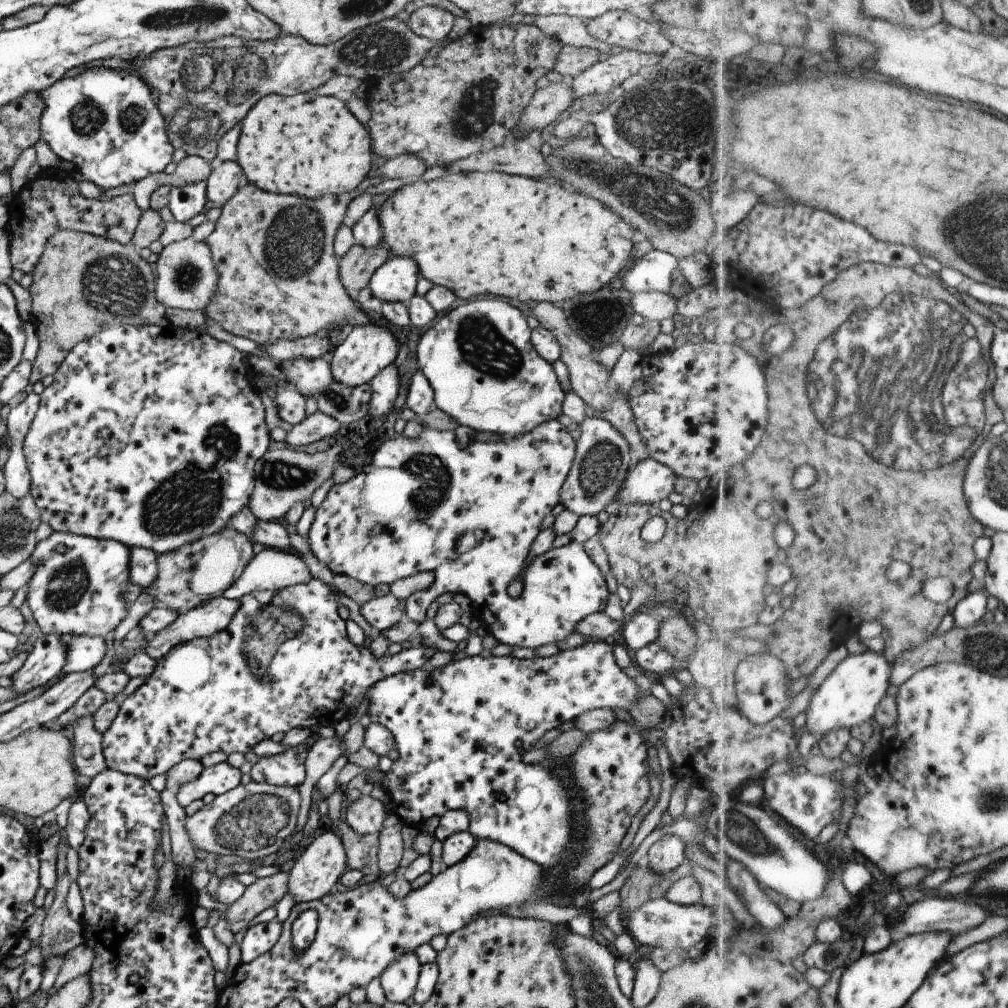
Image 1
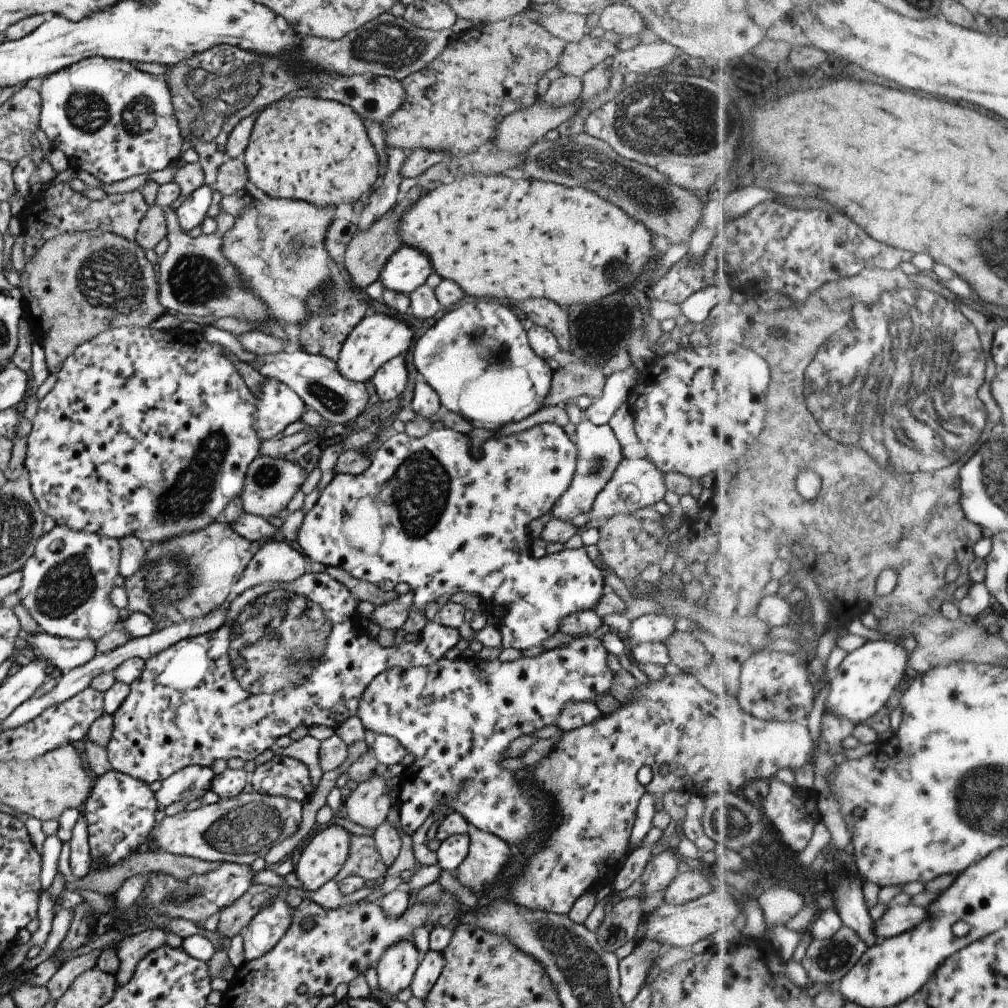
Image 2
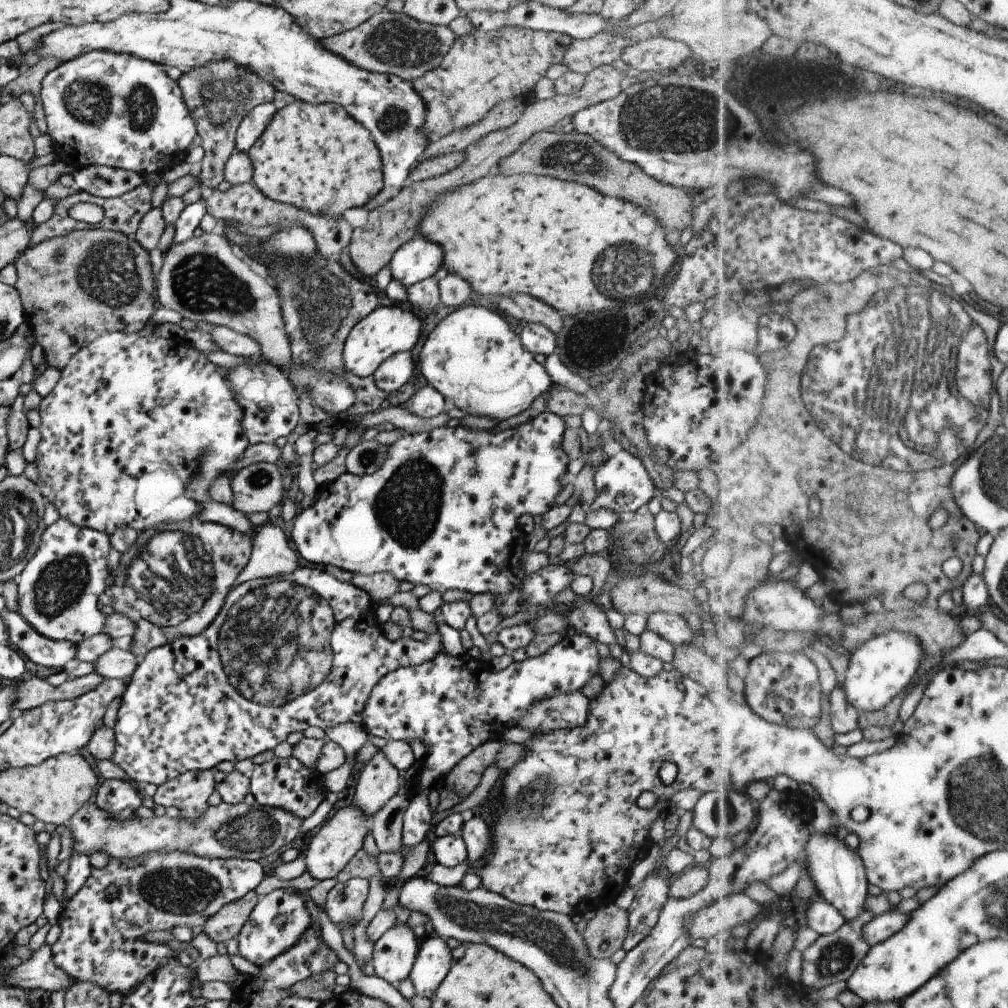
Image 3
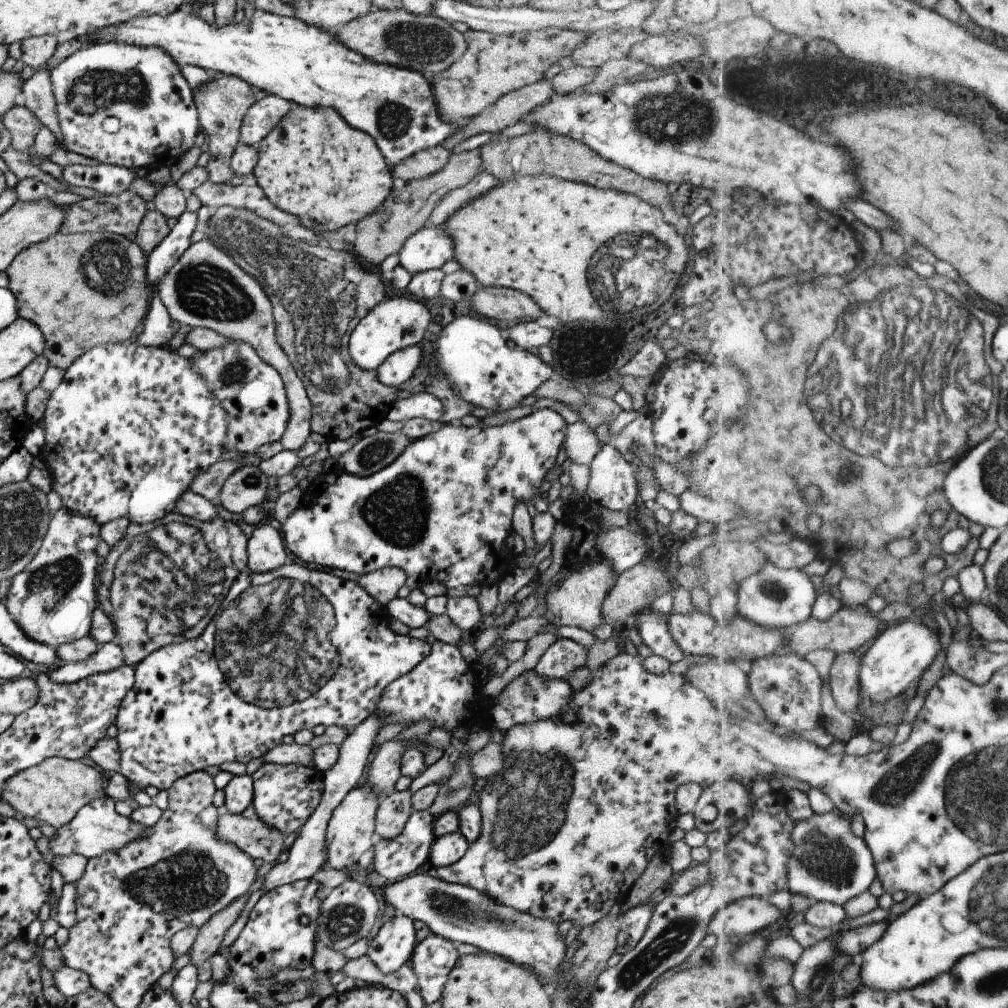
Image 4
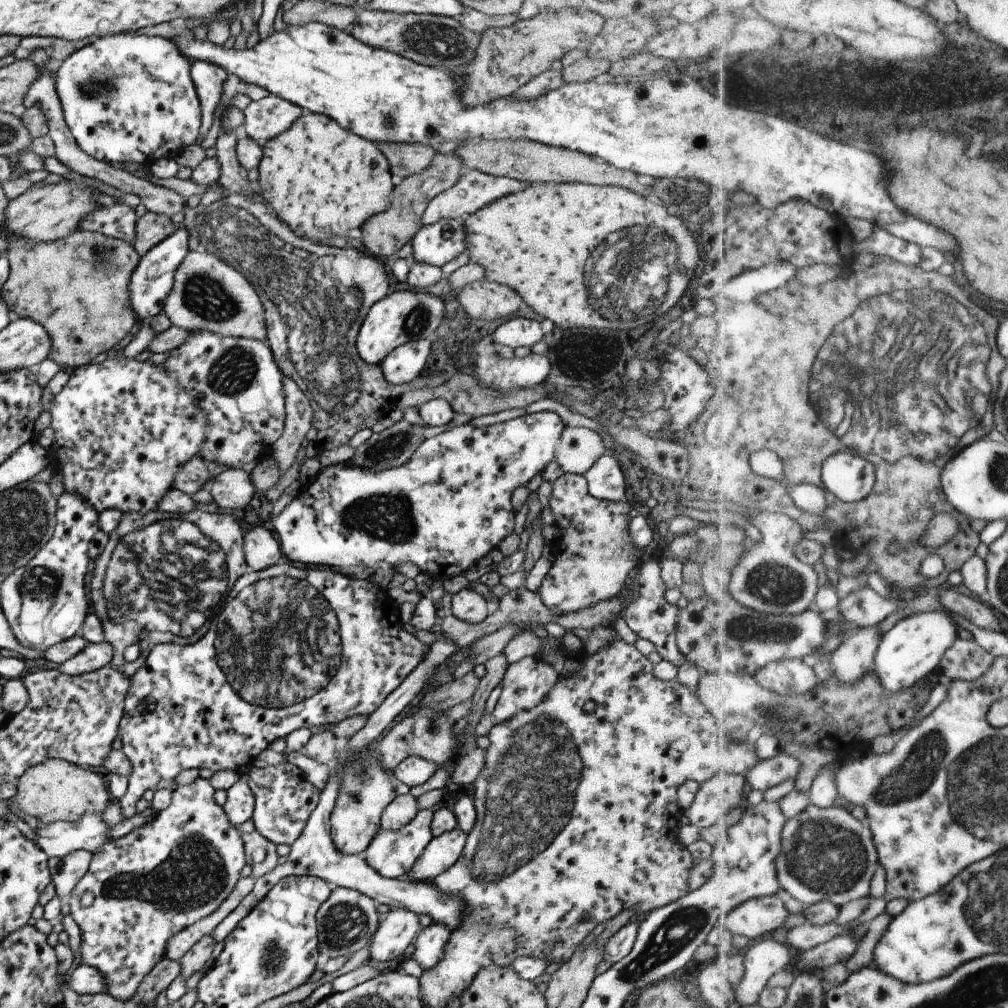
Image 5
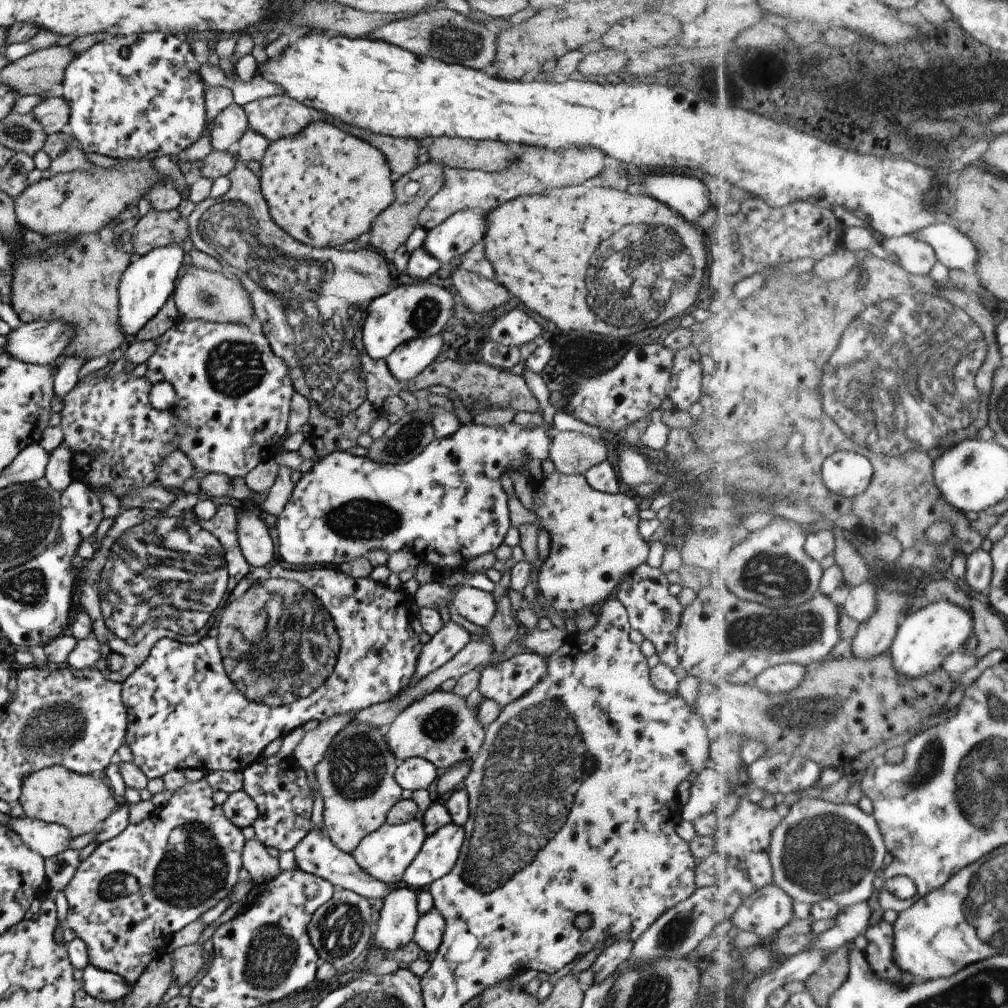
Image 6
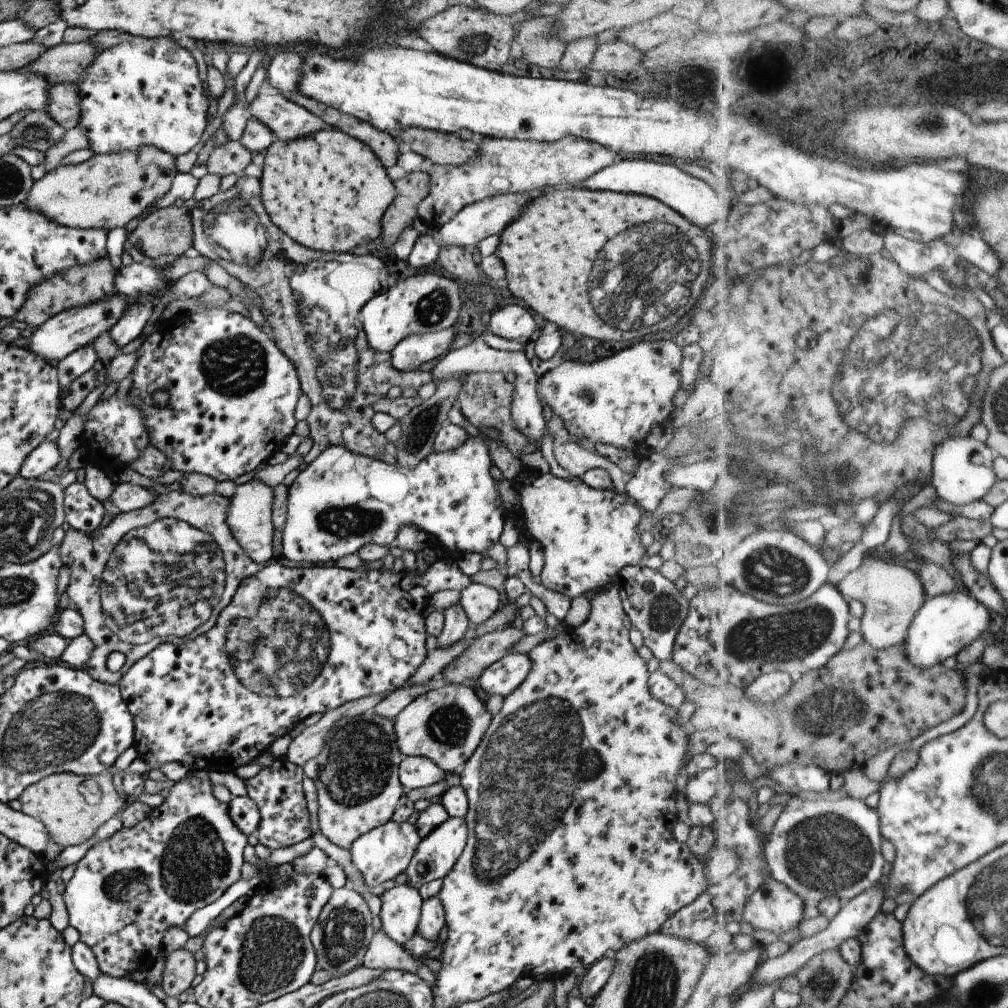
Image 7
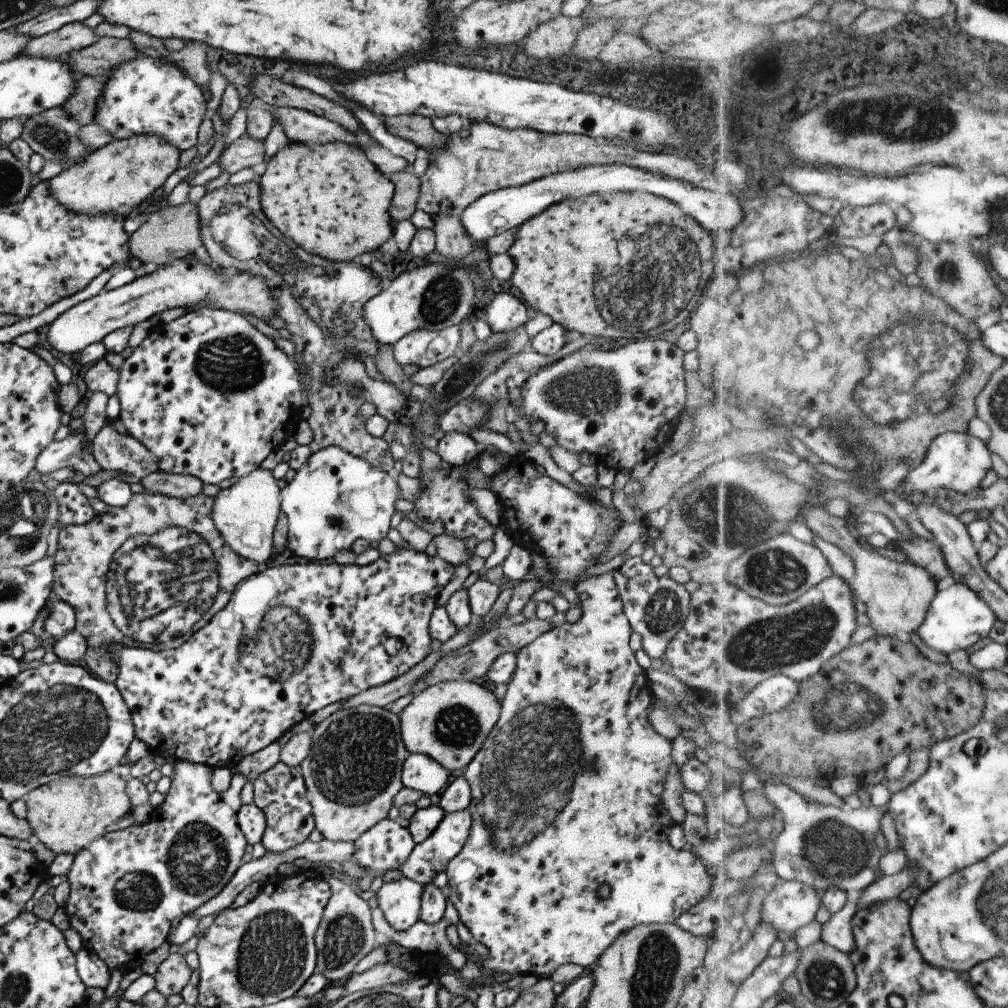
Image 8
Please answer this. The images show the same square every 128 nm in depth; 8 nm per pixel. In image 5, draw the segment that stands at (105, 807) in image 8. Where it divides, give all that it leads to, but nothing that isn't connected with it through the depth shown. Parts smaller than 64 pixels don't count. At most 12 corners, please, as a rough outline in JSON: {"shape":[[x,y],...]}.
{"shape":[[61,759],[29,767],[13,800],[39,823],[113,802],[100,774]]}

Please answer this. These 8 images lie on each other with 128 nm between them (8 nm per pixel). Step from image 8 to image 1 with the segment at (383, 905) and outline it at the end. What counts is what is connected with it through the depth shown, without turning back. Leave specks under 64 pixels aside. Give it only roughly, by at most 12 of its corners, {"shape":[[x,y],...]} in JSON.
{"shape":[[413,951],[396,956],[379,982],[387,1001],[405,1003],[420,963]]}

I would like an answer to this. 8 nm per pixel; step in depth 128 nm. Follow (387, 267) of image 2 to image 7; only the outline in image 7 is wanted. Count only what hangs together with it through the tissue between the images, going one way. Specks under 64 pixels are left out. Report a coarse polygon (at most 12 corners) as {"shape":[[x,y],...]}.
{"shape":[[500,194],[444,222],[438,244],[471,250],[499,235],[533,198]]}

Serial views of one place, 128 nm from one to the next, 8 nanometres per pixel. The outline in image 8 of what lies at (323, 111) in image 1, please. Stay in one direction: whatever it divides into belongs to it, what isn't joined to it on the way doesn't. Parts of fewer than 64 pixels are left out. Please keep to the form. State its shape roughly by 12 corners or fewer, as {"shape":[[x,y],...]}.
{"shape":[[289,142],[260,208],[308,254],[354,261],[394,230],[357,145]]}

